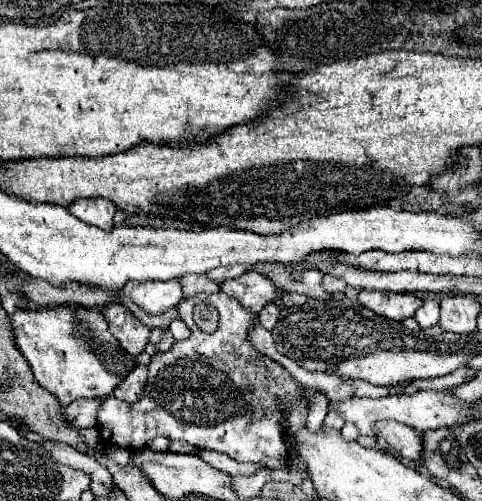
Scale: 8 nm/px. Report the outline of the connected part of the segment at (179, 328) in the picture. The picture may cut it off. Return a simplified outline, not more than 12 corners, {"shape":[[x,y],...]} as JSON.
{"shape":[[183,320],[171,322],[169,330],[175,340],[185,340],[191,330]]}

